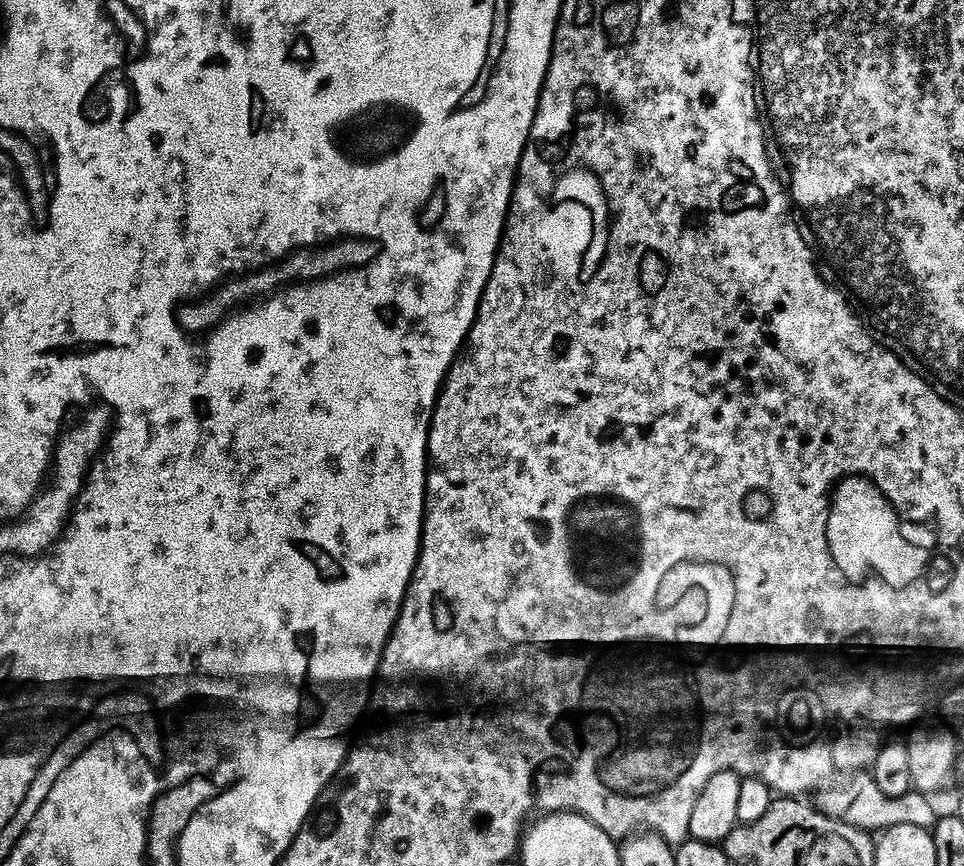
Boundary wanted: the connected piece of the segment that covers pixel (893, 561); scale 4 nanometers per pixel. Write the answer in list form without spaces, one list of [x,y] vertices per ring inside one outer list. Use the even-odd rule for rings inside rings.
[[[850,472],[840,474],[840,492],[836,500],[826,500],[826,510],[830,514],[830,525],[844,524],[843,552],[864,552],[858,554],[858,564],[854,564],[854,578],[864,578],[866,574],[882,574],[882,586],[904,586],[910,578],[918,576],[924,566],[926,554],[918,548],[908,548],[896,532],[894,516],[886,502],[876,492],[882,488],[876,478],[852,476]]]

